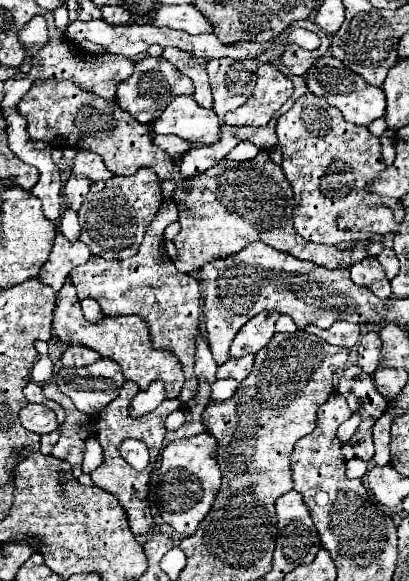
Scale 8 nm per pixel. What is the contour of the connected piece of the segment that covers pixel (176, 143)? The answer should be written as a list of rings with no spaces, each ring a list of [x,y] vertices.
[[[155,136],[153,142],[157,142],[157,146],[163,146],[165,152],[169,154],[183,154],[183,150],[187,150],[191,144],[187,140],[181,140],[179,136]]]

